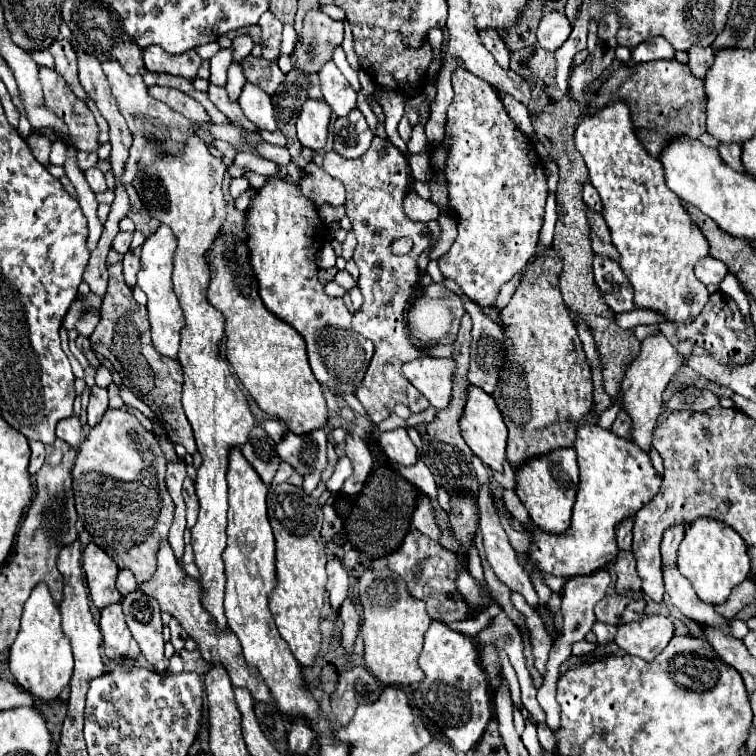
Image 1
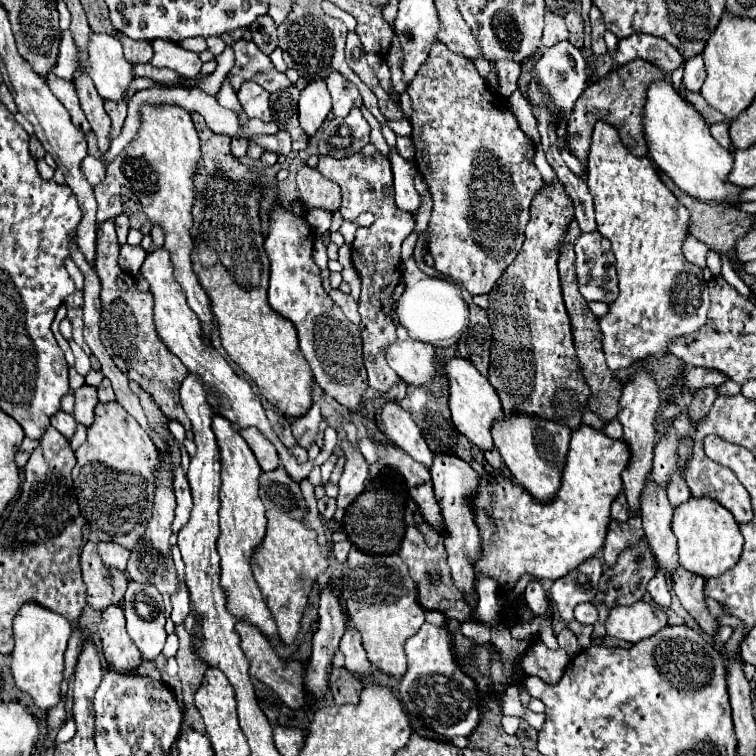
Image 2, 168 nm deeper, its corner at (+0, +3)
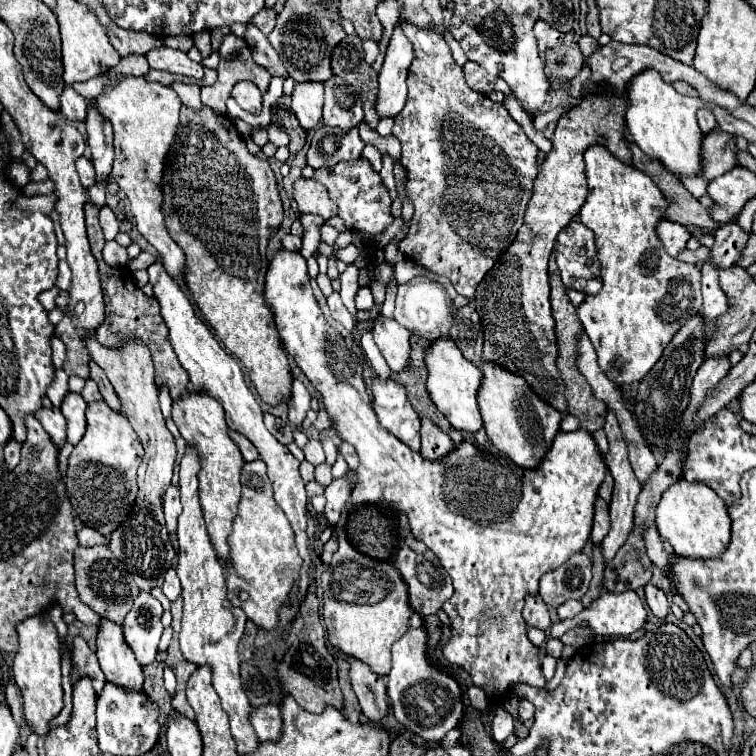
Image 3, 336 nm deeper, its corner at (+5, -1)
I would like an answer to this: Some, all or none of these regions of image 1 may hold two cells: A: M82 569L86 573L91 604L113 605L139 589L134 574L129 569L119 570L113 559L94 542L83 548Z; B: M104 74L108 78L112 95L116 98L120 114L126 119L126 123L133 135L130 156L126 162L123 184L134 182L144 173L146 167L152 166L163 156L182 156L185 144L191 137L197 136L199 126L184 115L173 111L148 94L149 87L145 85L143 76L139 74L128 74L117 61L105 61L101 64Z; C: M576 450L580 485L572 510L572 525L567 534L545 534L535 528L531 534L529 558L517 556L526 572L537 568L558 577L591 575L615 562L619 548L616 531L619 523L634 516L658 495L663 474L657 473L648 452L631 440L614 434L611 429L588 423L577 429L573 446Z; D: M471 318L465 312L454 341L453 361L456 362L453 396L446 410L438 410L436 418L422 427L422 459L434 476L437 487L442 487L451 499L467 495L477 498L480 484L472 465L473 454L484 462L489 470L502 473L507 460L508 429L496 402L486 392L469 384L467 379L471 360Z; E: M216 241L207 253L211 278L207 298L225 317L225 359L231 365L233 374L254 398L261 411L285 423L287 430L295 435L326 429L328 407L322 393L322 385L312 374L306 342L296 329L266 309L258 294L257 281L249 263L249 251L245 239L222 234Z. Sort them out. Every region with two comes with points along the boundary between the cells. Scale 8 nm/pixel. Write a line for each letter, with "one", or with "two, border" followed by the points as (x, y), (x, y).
A: two, border (119, 570), (115, 585), (122, 598)
B: one
C: one
D: two, border (469, 384), (467, 400), (459, 421), (459, 430), (465, 444), (473, 453)
E: one

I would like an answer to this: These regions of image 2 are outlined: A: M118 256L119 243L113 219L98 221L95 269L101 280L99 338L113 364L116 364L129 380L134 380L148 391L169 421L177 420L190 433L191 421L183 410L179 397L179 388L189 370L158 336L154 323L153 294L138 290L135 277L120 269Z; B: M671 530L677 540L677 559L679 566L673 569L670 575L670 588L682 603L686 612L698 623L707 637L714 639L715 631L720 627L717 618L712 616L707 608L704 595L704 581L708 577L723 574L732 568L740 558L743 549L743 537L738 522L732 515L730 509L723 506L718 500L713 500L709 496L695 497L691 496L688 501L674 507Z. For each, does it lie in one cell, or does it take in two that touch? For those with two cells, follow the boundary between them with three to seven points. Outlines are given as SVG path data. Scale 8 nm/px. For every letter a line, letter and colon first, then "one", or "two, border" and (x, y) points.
A: one
B: two, border (679, 565), (698, 573), (704, 579)

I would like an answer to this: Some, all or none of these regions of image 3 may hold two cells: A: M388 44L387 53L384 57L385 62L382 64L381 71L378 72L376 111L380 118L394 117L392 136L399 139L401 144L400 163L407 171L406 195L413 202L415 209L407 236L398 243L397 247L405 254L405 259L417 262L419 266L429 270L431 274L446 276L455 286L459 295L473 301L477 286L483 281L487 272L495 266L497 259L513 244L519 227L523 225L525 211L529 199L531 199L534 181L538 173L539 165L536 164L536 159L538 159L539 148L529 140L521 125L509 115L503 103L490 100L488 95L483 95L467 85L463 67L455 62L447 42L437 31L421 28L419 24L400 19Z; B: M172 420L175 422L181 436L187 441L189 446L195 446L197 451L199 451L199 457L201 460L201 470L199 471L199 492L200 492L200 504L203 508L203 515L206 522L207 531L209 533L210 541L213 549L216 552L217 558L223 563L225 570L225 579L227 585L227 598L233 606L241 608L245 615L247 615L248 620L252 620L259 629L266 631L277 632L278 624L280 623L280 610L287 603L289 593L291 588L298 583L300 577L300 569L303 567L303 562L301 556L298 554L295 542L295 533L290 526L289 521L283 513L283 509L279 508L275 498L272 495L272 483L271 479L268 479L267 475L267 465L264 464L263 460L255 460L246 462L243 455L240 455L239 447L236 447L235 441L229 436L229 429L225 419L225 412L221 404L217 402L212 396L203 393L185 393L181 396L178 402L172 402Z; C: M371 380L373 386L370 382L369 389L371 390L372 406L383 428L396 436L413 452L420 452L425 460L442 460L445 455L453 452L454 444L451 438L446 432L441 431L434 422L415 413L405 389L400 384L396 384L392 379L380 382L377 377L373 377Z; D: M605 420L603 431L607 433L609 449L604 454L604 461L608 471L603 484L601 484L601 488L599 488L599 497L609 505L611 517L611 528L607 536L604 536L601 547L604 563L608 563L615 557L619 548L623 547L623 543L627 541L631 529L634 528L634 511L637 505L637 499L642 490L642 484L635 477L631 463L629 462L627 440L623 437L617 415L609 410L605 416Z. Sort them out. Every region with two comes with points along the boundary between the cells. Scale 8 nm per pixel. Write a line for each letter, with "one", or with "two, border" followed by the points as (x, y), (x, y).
A: two, border (397, 24), (411, 42), (414, 57), (408, 66), (404, 105), (393, 116)
B: two, border (244, 462), (240, 471), (241, 494), (238, 509), (227, 539), (231, 566), (226, 568)
C: two, border (421, 417), (419, 431), (420, 451)
D: two, border (608, 470), (613, 481), (612, 494), (608, 504)

